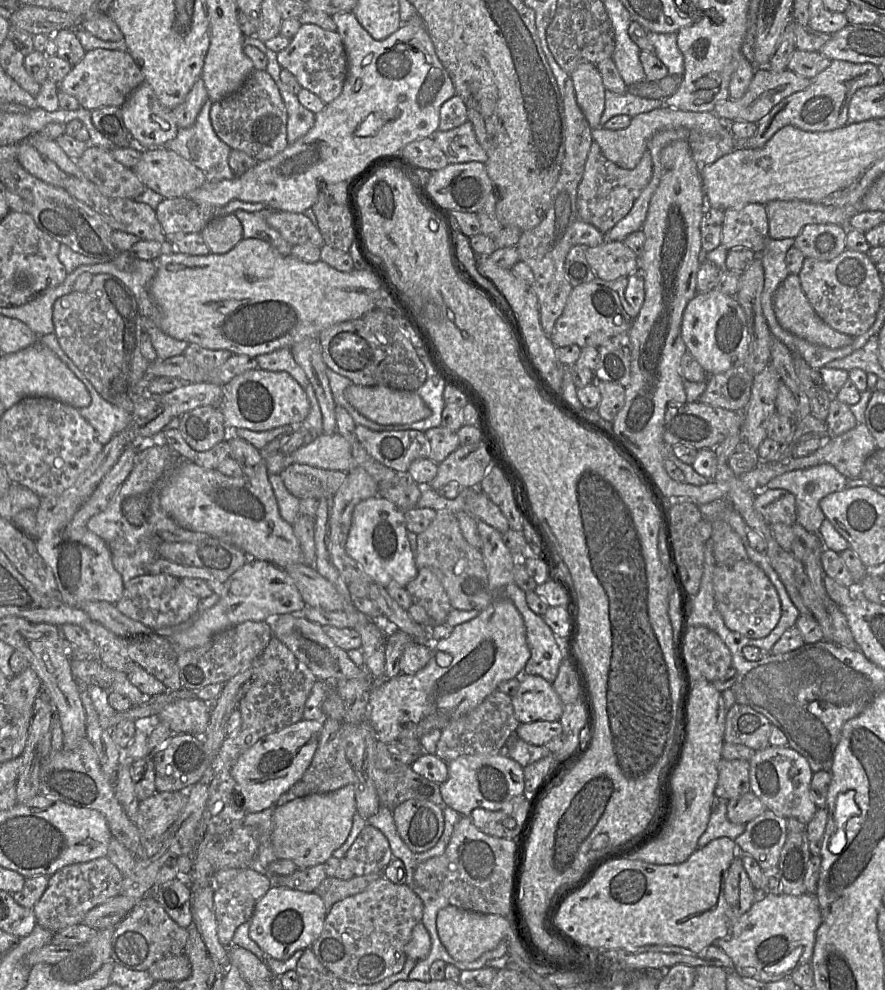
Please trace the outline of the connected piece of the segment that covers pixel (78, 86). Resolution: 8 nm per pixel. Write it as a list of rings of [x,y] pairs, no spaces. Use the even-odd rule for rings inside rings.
[[[97,48],[87,51],[81,61],[59,84],[59,89],[73,96],[81,107],[92,111],[102,107],[121,107],[129,95],[142,83],[144,76],[128,52]]]

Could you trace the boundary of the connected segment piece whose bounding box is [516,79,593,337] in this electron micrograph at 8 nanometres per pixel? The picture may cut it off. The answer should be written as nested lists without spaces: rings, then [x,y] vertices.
[[[571,79],[564,84],[563,106],[568,125],[567,146],[557,180],[550,192],[548,209],[537,226],[521,232],[516,245],[519,260],[526,263],[533,272],[534,282],[531,288],[537,297],[541,327],[548,337],[552,335],[556,320],[562,314],[573,288],[566,278],[564,261],[573,246],[572,227],[578,220],[577,189],[583,176],[589,149],[593,143],[592,128],[577,104]]]

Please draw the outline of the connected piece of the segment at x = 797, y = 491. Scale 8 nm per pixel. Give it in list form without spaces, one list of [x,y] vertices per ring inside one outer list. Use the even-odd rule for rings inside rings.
[[[828,463],[818,464],[804,469],[787,471],[775,476],[767,483],[770,489],[785,489],[791,492],[796,500],[796,522],[808,532],[818,532],[822,522],[826,519],[819,503],[825,496],[841,491],[847,487],[848,478]]]

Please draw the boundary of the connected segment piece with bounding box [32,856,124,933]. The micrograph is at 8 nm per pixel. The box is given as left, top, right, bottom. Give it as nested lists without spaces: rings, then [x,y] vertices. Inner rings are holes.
[[[106,856],[59,869],[49,876],[45,892],[32,908],[37,925],[56,933],[81,923],[89,910],[121,893],[123,878]]]

